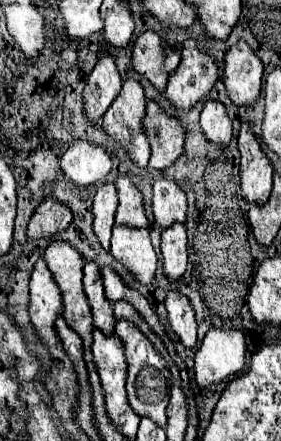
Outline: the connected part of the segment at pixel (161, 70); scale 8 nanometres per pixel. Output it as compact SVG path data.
M146 30L134 42L134 52L132 52L134 70L142 74L146 80L150 80L156 92L164 92L168 76L172 70L176 70L178 62L180 62L180 54L174 52L152 30Z

